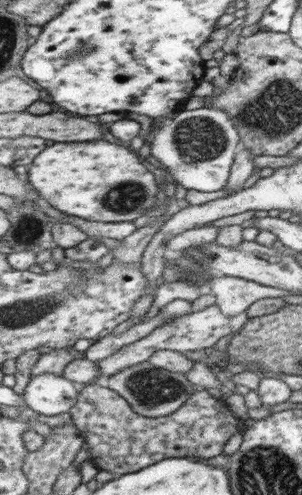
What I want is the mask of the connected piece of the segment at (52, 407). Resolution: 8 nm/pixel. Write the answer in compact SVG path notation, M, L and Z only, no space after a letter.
M43 373L30 376L21 396L25 407L42 416L54 416L75 405L81 388L62 375Z

